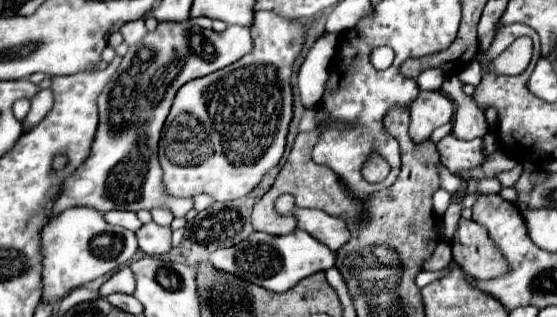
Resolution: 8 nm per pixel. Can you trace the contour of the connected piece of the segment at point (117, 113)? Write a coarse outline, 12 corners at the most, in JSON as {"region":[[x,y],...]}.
{"region":[[161,21],[99,95],[87,161],[53,215],[77,205],[141,211],[169,199],[157,161],[179,87],[251,51],[223,33]]}

